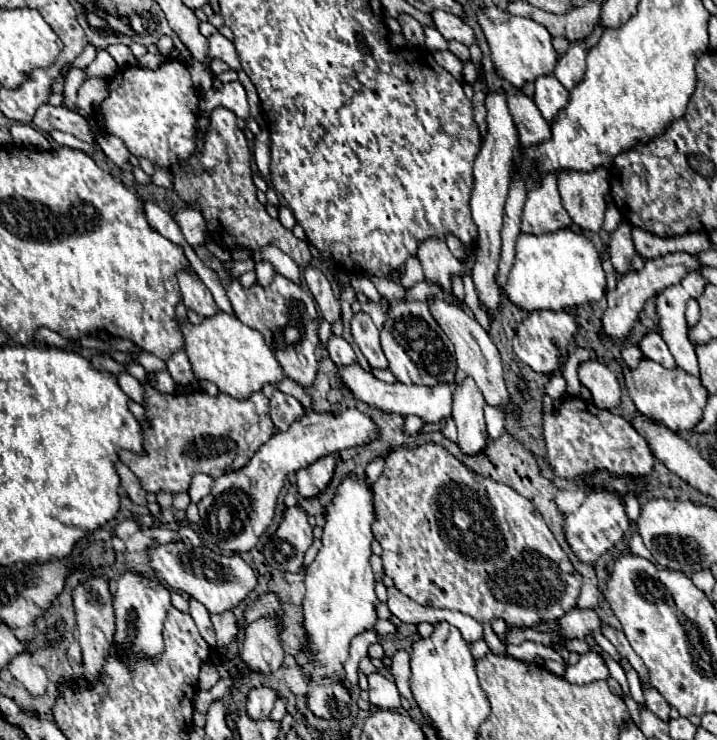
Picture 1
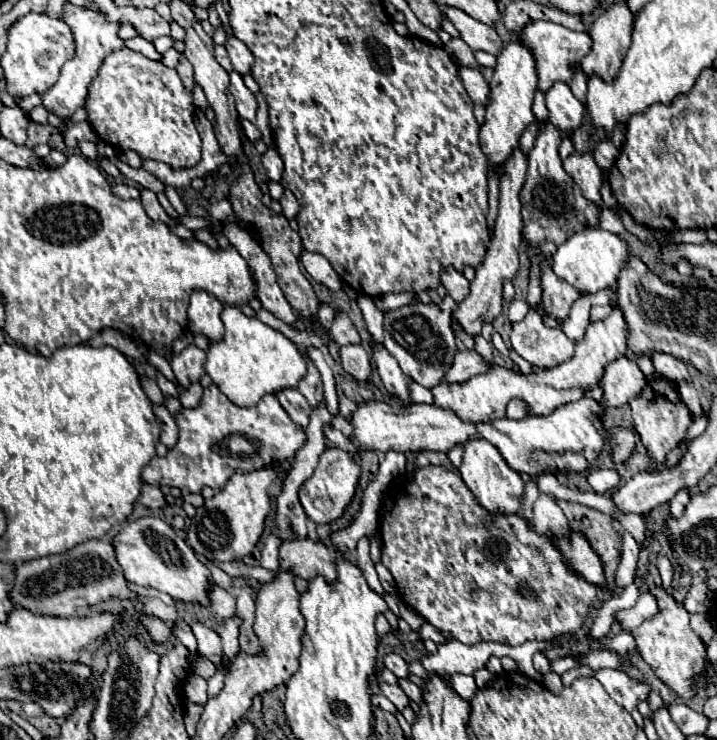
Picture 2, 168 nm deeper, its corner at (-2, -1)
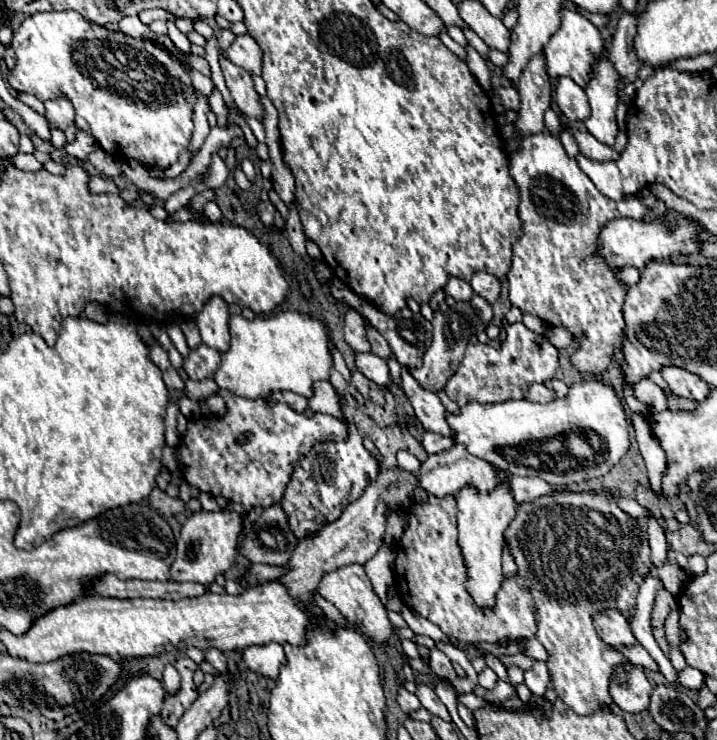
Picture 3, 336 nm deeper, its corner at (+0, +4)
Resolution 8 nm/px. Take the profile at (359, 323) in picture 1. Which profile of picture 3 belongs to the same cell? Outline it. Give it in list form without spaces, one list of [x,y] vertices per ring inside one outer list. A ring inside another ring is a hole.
[[[402,369],[402,391],[406,393],[406,397],[410,399],[416,417],[420,419],[420,423],[424,425],[426,431],[444,435],[444,437],[452,437],[452,427],[446,421],[446,407],[442,405],[440,397],[422,389],[420,383],[408,373],[408,369]]]

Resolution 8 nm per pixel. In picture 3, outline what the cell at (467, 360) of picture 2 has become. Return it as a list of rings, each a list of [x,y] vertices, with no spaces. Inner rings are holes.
[[[514,323],[506,329],[506,339],[500,349],[484,343],[468,345],[460,369],[448,379],[444,393],[464,407],[470,401],[500,403],[510,399],[526,399],[532,383],[546,383],[558,371],[558,349],[542,335],[532,333],[524,323]]]

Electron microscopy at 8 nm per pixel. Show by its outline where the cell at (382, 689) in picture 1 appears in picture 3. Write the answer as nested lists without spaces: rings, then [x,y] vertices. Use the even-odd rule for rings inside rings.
[[[400,687],[400,689],[398,689],[396,701],[398,701],[398,705],[400,705],[400,709],[402,709],[404,713],[412,713],[412,711],[418,711],[418,709],[422,707],[420,701],[418,701],[418,697],[416,697],[414,693],[410,693],[406,687]]]

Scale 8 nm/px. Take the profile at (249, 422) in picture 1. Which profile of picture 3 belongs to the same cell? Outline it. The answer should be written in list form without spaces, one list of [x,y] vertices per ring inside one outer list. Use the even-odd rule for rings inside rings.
[[[226,389],[220,391],[228,405],[228,413],[224,417],[202,417],[188,423],[188,433],[182,437],[178,445],[178,459],[184,465],[184,477],[190,485],[198,487],[204,493],[214,497],[226,497],[228,501],[242,503],[246,509],[252,507],[272,507],[280,501],[288,475],[292,475],[292,467],[298,459],[302,459],[316,443],[322,441],[344,441],[348,437],[348,423],[344,419],[336,419],[332,415],[316,413],[314,417],[304,417],[292,411],[284,403],[268,405],[264,399],[244,399]]]

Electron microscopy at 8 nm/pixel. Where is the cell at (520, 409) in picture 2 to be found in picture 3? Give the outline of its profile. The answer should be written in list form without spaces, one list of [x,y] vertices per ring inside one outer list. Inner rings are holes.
[[[534,383],[530,389],[528,389],[528,399],[530,401],[538,401],[538,403],[548,403],[548,401],[554,401],[556,399],[556,393],[546,387],[546,385],[538,385]]]

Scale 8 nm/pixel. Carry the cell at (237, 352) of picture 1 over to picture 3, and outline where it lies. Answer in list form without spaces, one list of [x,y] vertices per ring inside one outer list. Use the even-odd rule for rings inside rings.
[[[286,311],[276,317],[256,317],[254,321],[244,319],[242,315],[230,315],[230,349],[222,353],[222,365],[214,375],[214,381],[220,389],[228,389],[246,399],[260,399],[276,391],[294,391],[304,397],[312,397],[314,381],[328,381],[332,367],[332,345],[330,333],[324,321],[304,315],[298,311]]]

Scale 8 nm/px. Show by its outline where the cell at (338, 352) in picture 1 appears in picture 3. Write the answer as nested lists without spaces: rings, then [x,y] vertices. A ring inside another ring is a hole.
[[[356,353],[356,365],[358,365],[358,371],[364,373],[376,385],[386,387],[390,383],[388,363],[382,357],[378,357],[374,353]]]

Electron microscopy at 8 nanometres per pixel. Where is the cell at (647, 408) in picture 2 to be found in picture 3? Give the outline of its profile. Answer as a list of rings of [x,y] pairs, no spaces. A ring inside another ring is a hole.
[[[632,415],[632,425],[634,425],[634,431],[636,431],[638,447],[642,451],[642,457],[646,461],[646,467],[648,467],[650,487],[654,491],[658,491],[660,489],[662,473],[666,471],[666,455],[664,455],[664,449],[652,437],[652,427],[650,427],[650,421],[648,419],[644,419],[640,415]]]

